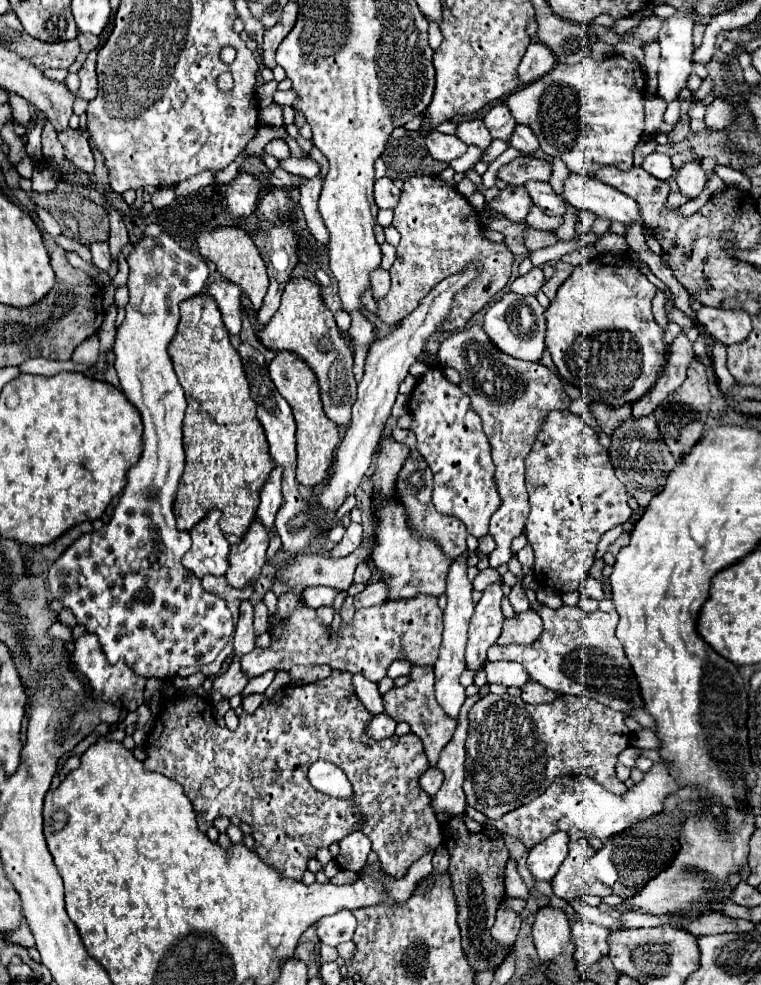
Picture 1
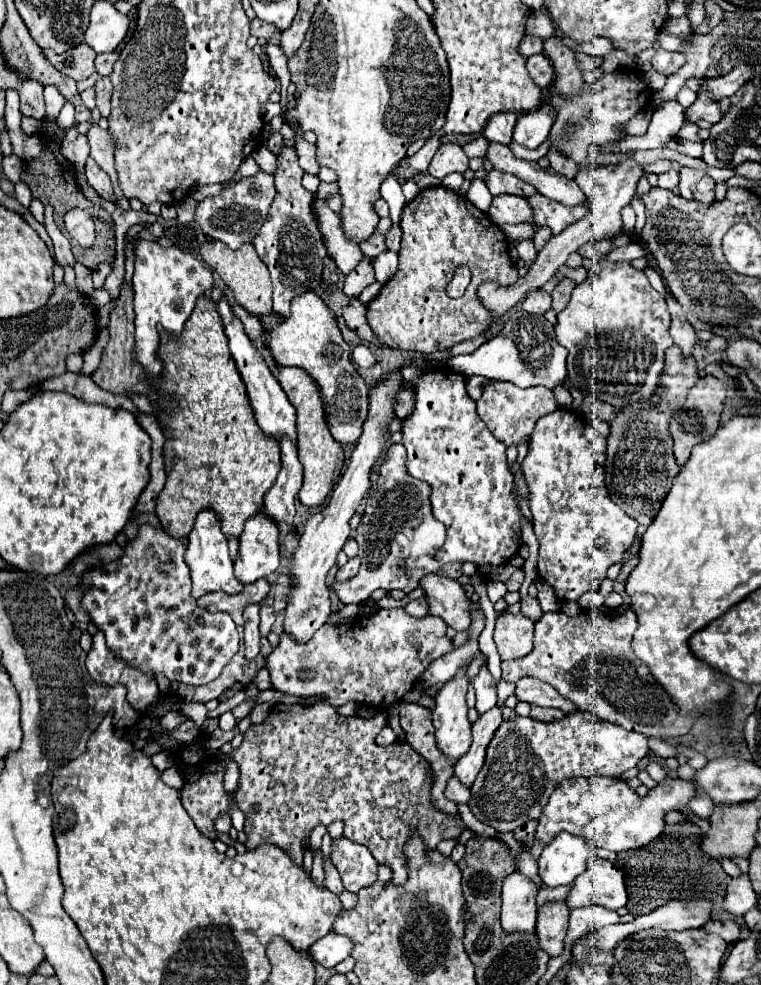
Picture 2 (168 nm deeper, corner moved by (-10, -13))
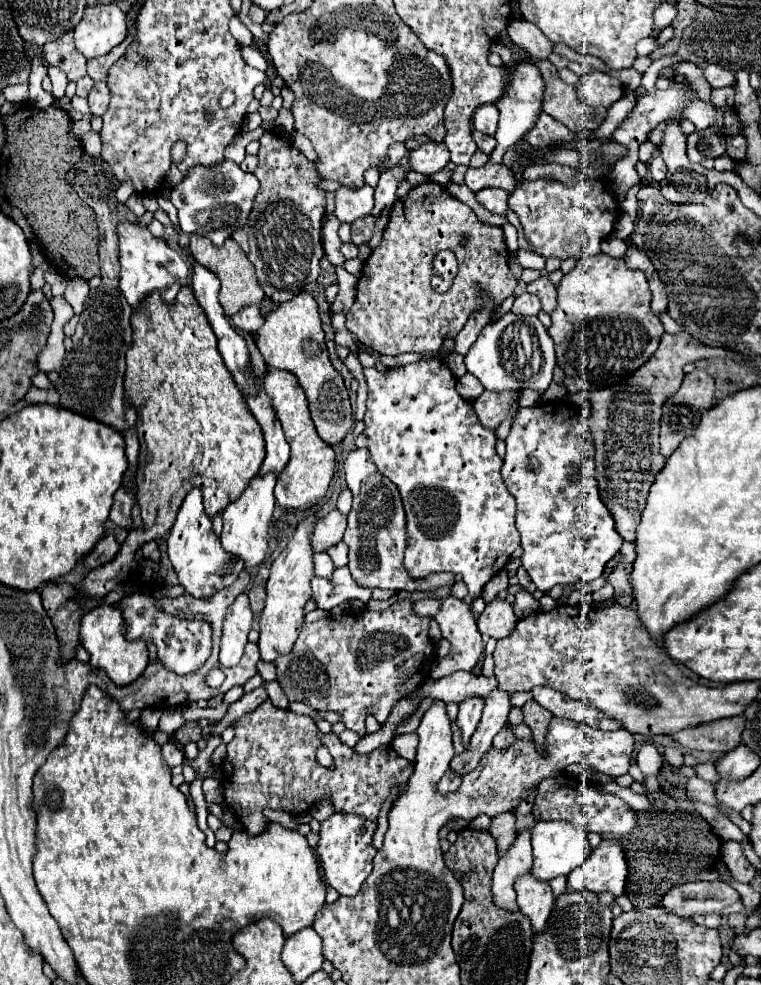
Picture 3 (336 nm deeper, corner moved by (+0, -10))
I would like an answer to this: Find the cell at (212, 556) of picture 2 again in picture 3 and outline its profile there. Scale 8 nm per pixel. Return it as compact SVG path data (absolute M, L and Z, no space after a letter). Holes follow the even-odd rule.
M198 488L188 492L188 496L184 498L178 510L176 524L168 534L168 556L178 574L180 584L194 598L214 596L218 590L230 586L244 568L240 566L240 560L232 558L232 554L224 554L224 548L220 546L220 538L212 530L212 520L204 512L202 492Z

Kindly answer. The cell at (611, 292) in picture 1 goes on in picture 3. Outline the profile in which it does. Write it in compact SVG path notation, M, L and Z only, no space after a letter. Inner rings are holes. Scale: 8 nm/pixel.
M602 252L598 256L580 258L576 268L564 274L558 286L558 308L550 316L552 326L548 328L548 334L556 344L558 366L564 370L566 376L582 378L594 390L616 386L624 382L624 378L630 378L656 352L664 334L660 318L654 316L650 308L650 290L644 274L640 270L628 268L622 260Z

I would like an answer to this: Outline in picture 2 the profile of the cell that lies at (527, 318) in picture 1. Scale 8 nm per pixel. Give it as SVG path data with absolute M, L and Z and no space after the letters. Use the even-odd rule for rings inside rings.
M514 311L500 335L478 347L474 353L450 359L448 365L466 377L482 375L490 381L508 381L518 387L542 385L554 389L566 379L566 355L568 351L556 341L554 325L544 315Z

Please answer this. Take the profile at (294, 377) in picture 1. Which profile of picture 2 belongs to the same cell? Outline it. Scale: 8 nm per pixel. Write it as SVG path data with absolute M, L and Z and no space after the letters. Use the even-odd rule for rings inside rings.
M282 367L278 375L278 383L288 395L288 401L296 409L296 433L298 433L298 453L300 453L300 463L304 465L304 485L298 493L298 499L306 507L320 507L324 505L328 493L336 485L336 481L342 475L344 467L344 451L340 443L334 441L334 437L328 431L328 425L324 421L324 407L322 407L322 397L312 381L310 375L306 375L298 367Z

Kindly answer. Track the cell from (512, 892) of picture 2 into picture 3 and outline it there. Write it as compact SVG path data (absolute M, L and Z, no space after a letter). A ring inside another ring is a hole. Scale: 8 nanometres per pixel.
M522 832L516 838L516 844L508 850L506 856L494 868L492 878L492 894L494 904L508 912L518 912L516 890L514 882L532 870L532 846L530 846L530 832Z

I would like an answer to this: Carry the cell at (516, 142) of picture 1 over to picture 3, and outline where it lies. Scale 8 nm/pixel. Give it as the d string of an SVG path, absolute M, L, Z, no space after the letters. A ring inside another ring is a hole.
M518 62L518 66L512 70L510 74L510 82L508 88L504 92L504 96L496 102L498 110L500 110L500 122L498 122L498 130L494 134L494 138L498 140L498 146L489 155L489 161L493 163L502 163L504 153L512 144L516 144L518 140L522 140L536 124L540 112L542 112L542 100L544 100L544 78L540 74L540 70L532 64L532 62Z

